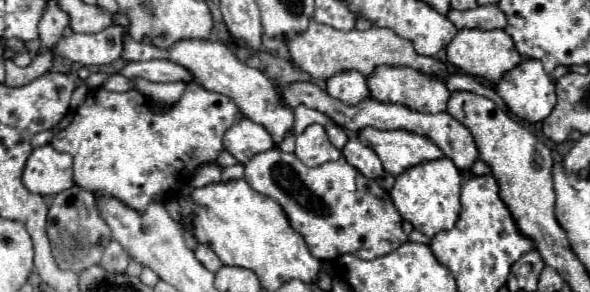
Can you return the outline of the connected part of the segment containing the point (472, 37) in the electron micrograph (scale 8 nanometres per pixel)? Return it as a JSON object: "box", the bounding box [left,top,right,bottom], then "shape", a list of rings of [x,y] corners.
{"box":[445,29,521,83],"shape":[[[461,29],[453,37],[453,41],[447,45],[445,51],[447,51],[447,61],[451,65],[455,65],[459,71],[463,71],[467,75],[481,77],[487,83],[499,81],[503,73],[507,73],[509,69],[513,69],[515,65],[521,63],[521,57],[515,51],[513,39],[503,29],[491,29],[491,31],[483,31],[483,29]]]}

